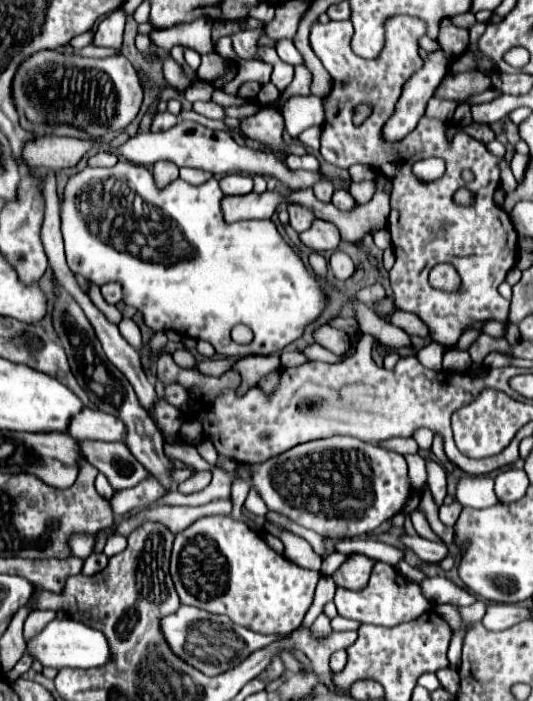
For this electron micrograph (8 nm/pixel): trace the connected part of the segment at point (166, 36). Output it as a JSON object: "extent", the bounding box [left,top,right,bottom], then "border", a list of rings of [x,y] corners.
{"extent":[149,20,213,54],"border":[[[195,20],[193,24],[185,24],[185,28],[165,28],[165,32],[153,30],[149,36],[151,42],[155,42],[157,48],[163,48],[165,52],[169,52],[175,44],[185,44],[199,54],[207,54],[213,50],[211,26],[213,20]]]}

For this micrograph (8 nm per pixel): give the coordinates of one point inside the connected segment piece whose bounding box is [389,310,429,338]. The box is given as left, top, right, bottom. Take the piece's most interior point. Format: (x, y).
(413, 325)

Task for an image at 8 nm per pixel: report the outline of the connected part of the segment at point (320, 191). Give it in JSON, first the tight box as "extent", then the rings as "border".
{"extent":[313,182,333,202],"border":[[[321,182],[321,184],[315,184],[315,186],[313,186],[313,192],[315,192],[317,200],[323,200],[323,202],[331,202],[333,184],[329,184],[329,182]]]}

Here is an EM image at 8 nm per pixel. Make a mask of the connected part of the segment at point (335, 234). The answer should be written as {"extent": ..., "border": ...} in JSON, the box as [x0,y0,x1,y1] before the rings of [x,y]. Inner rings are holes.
{"extent":[299,220,339,252],"border":[[[315,220],[309,230],[299,234],[299,240],[315,252],[333,252],[339,246],[339,230],[331,222]]]}

